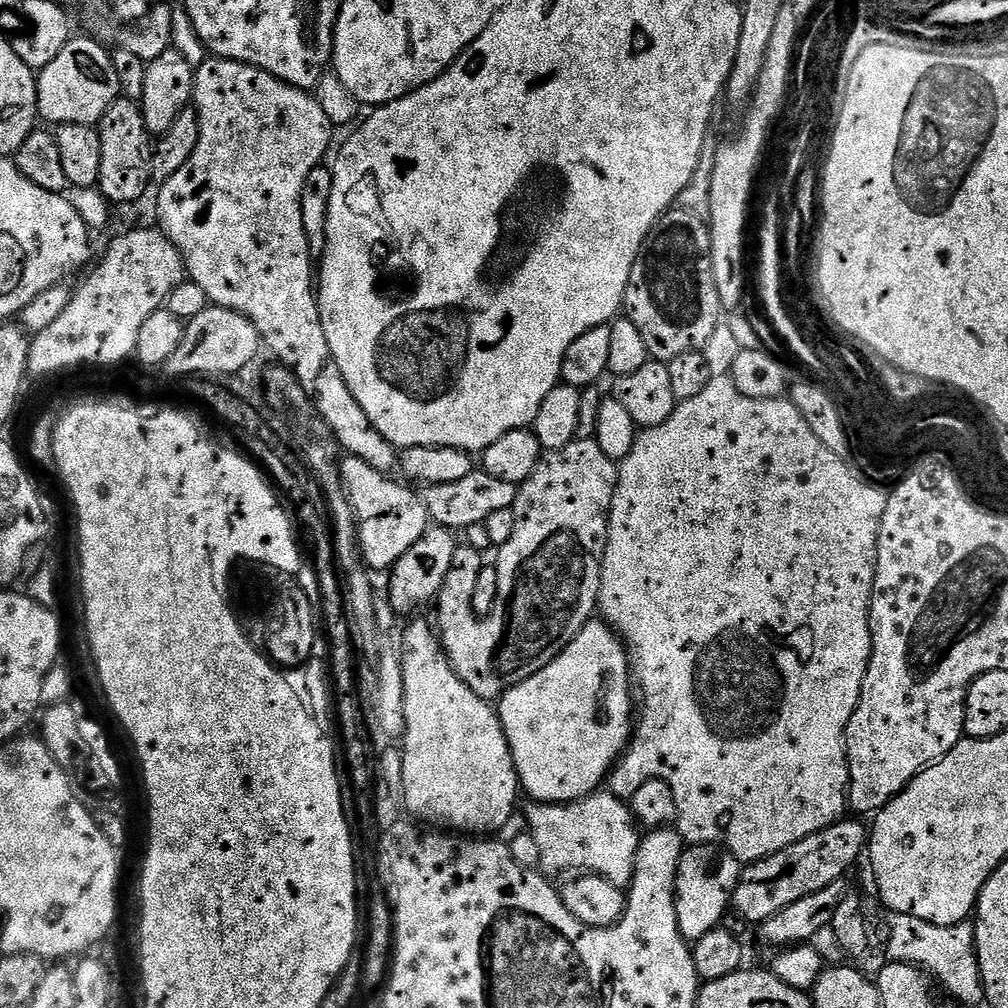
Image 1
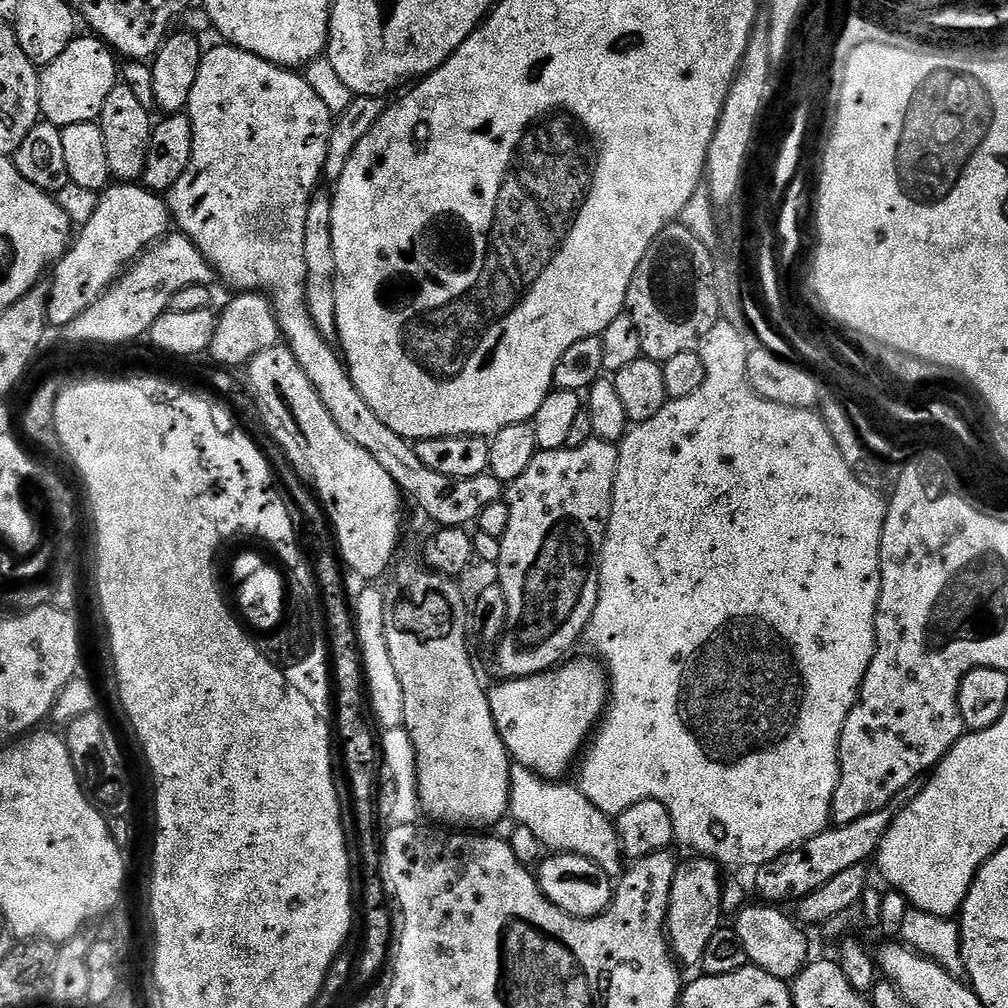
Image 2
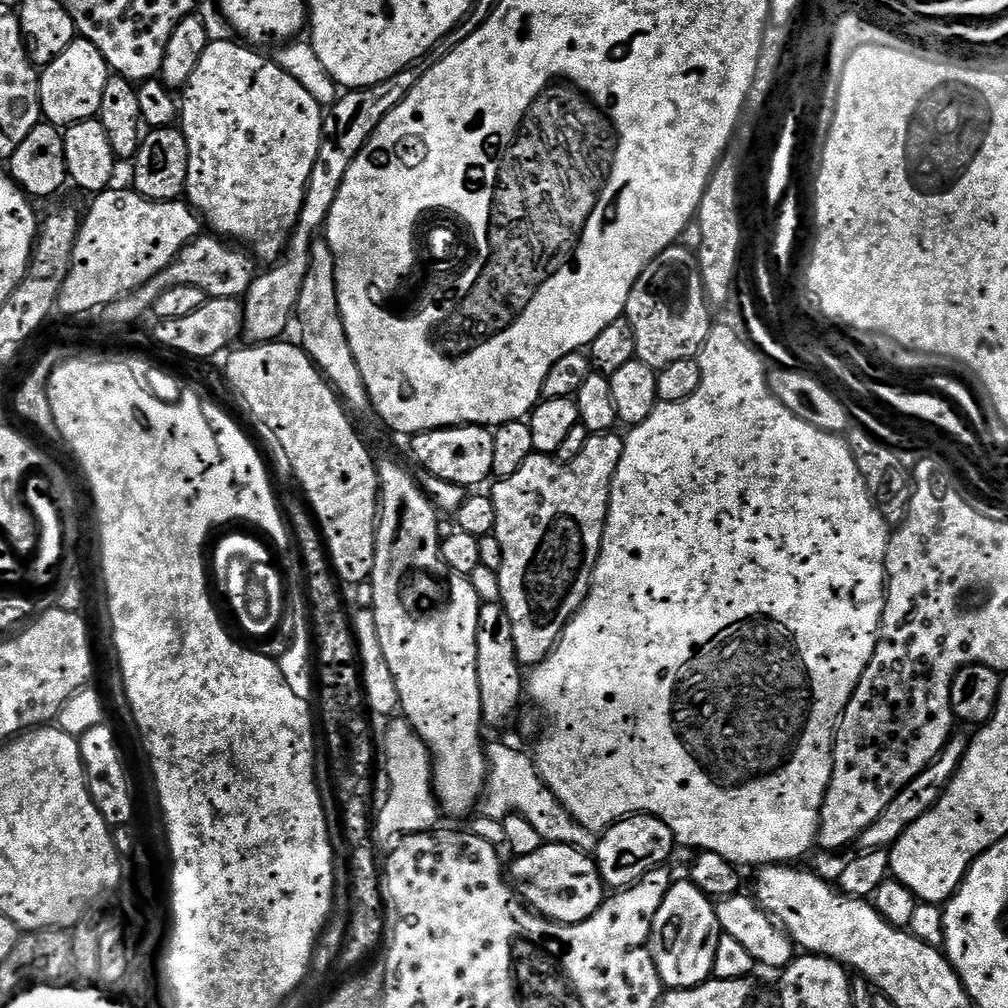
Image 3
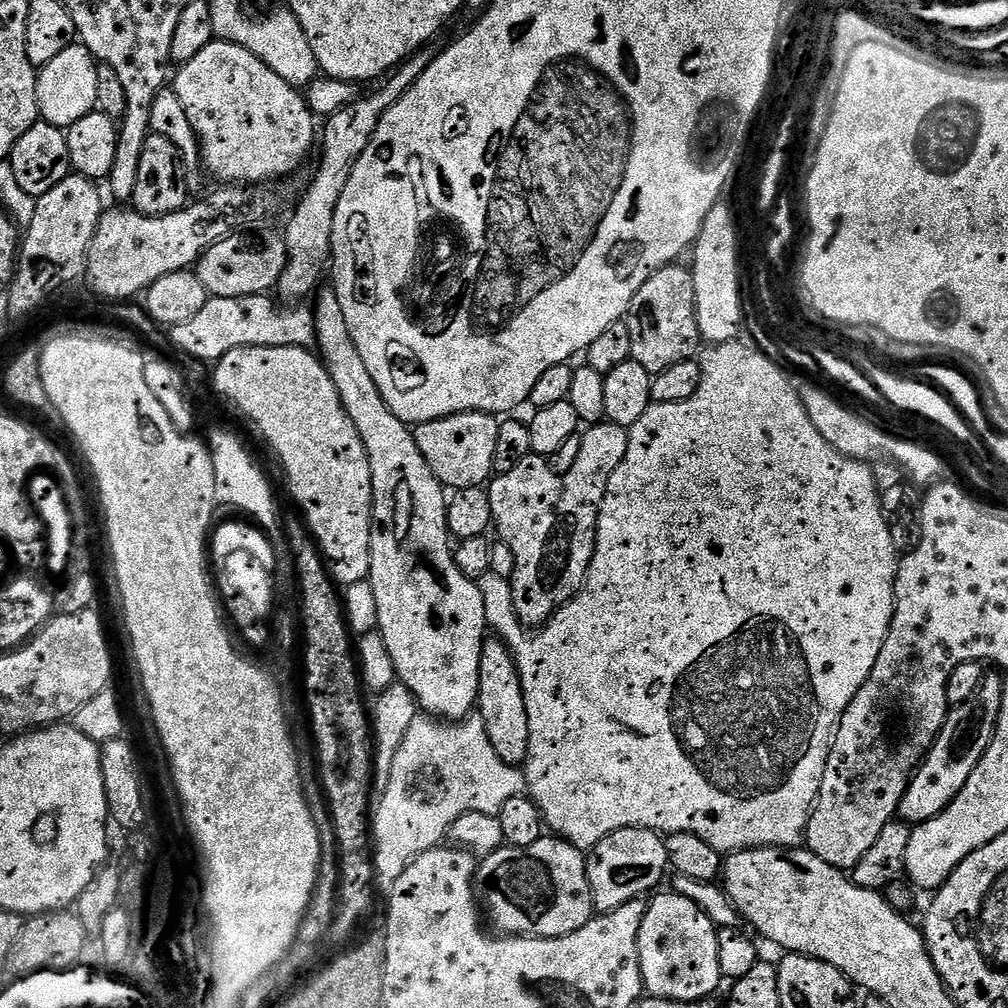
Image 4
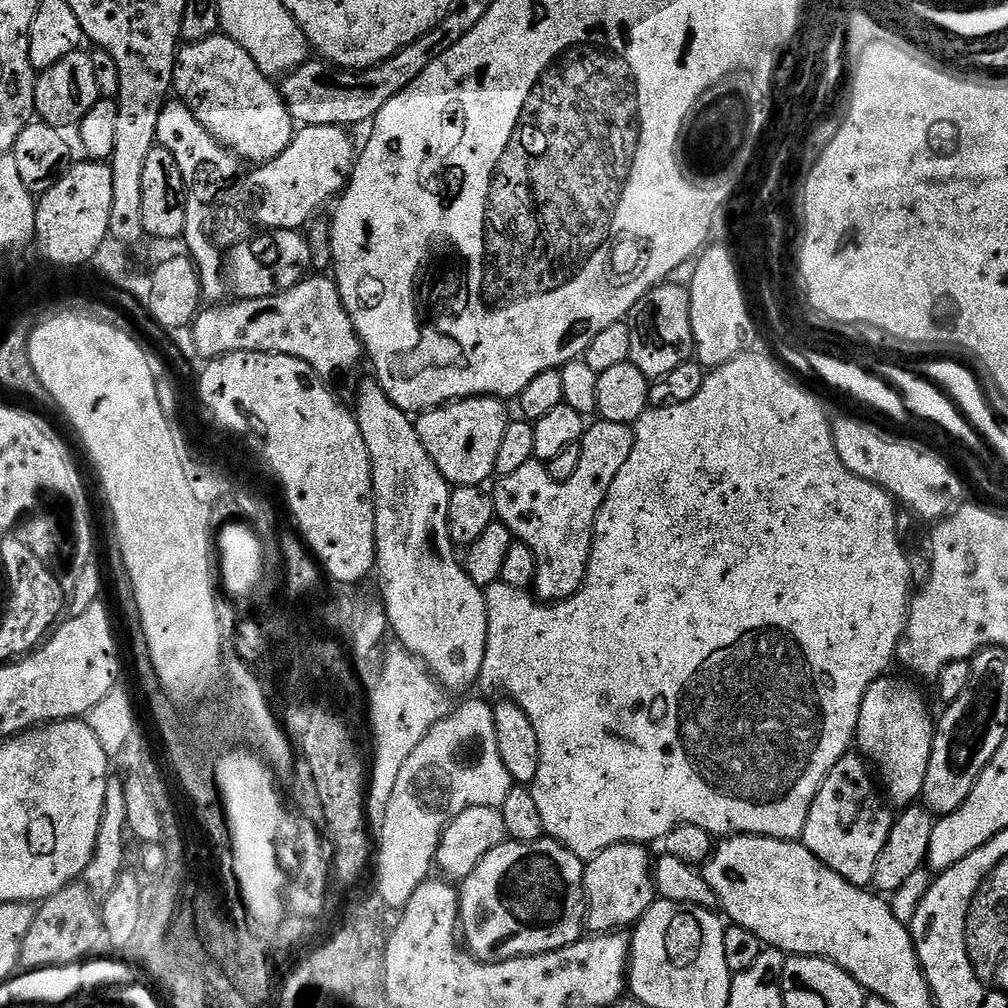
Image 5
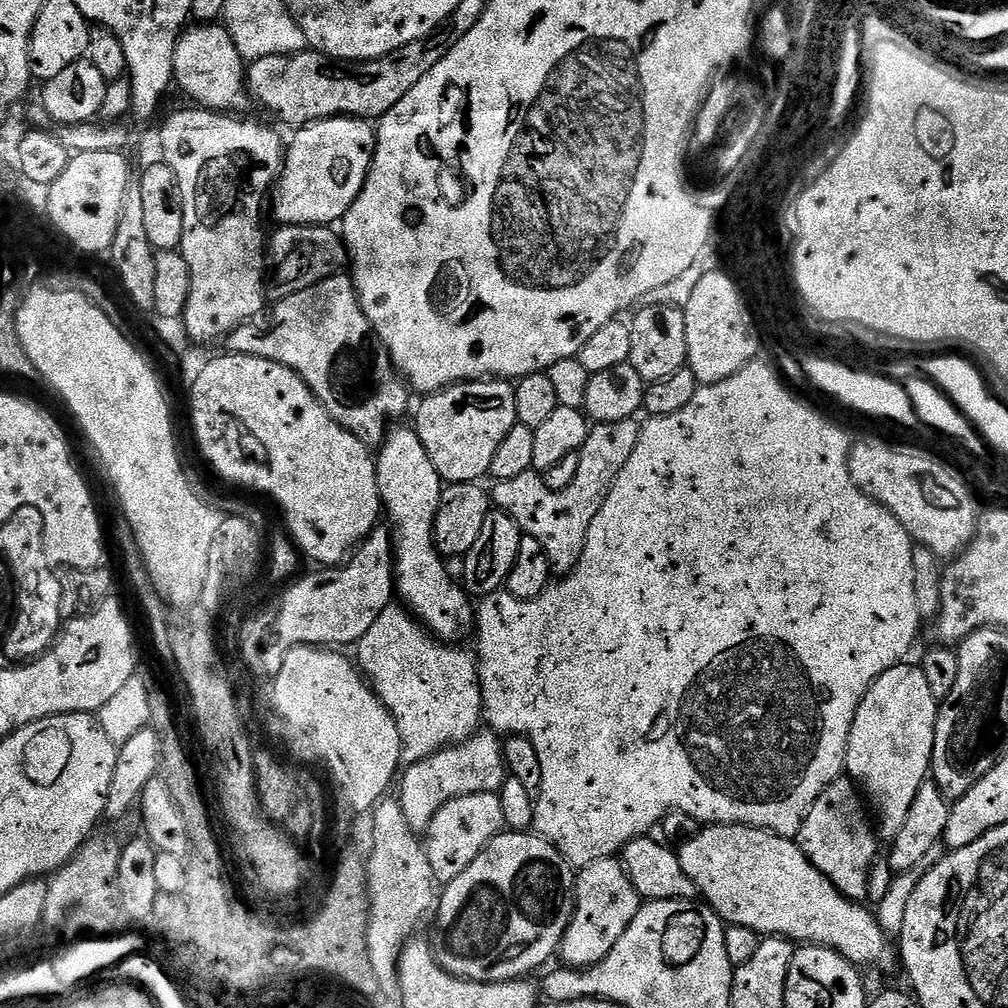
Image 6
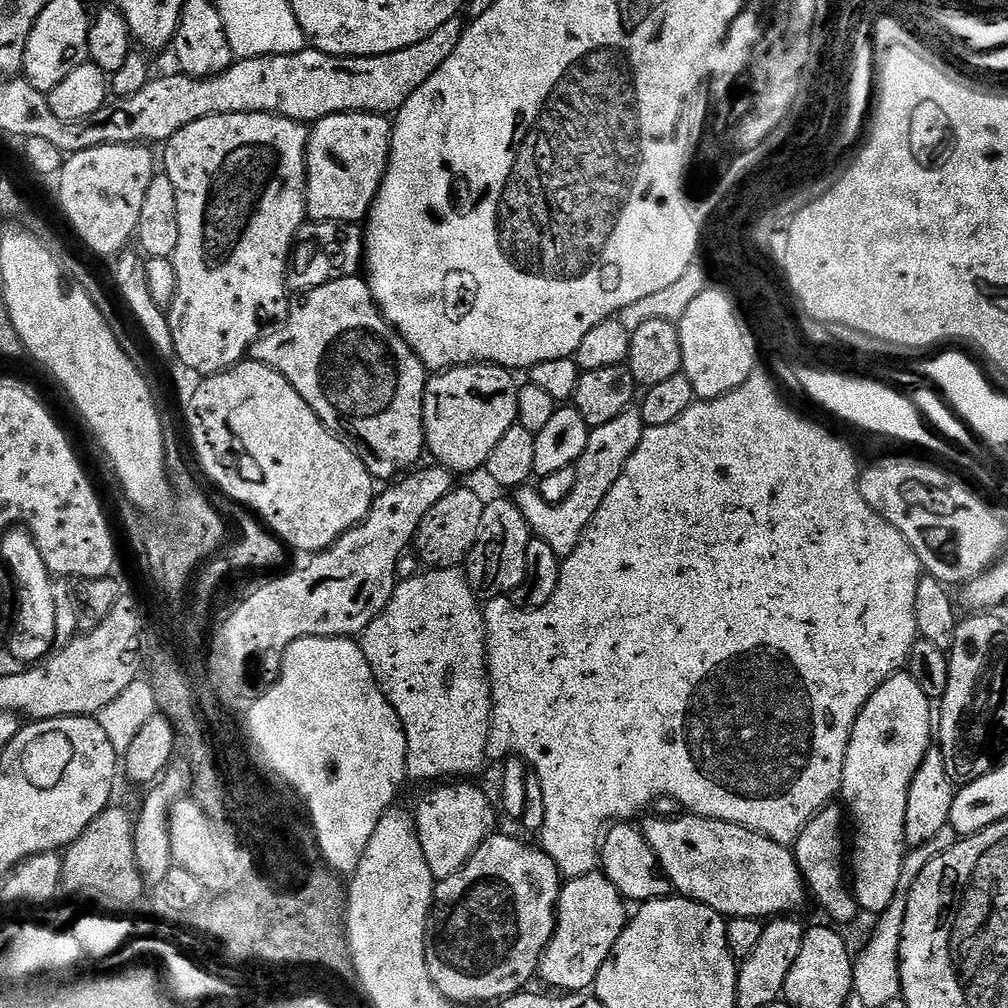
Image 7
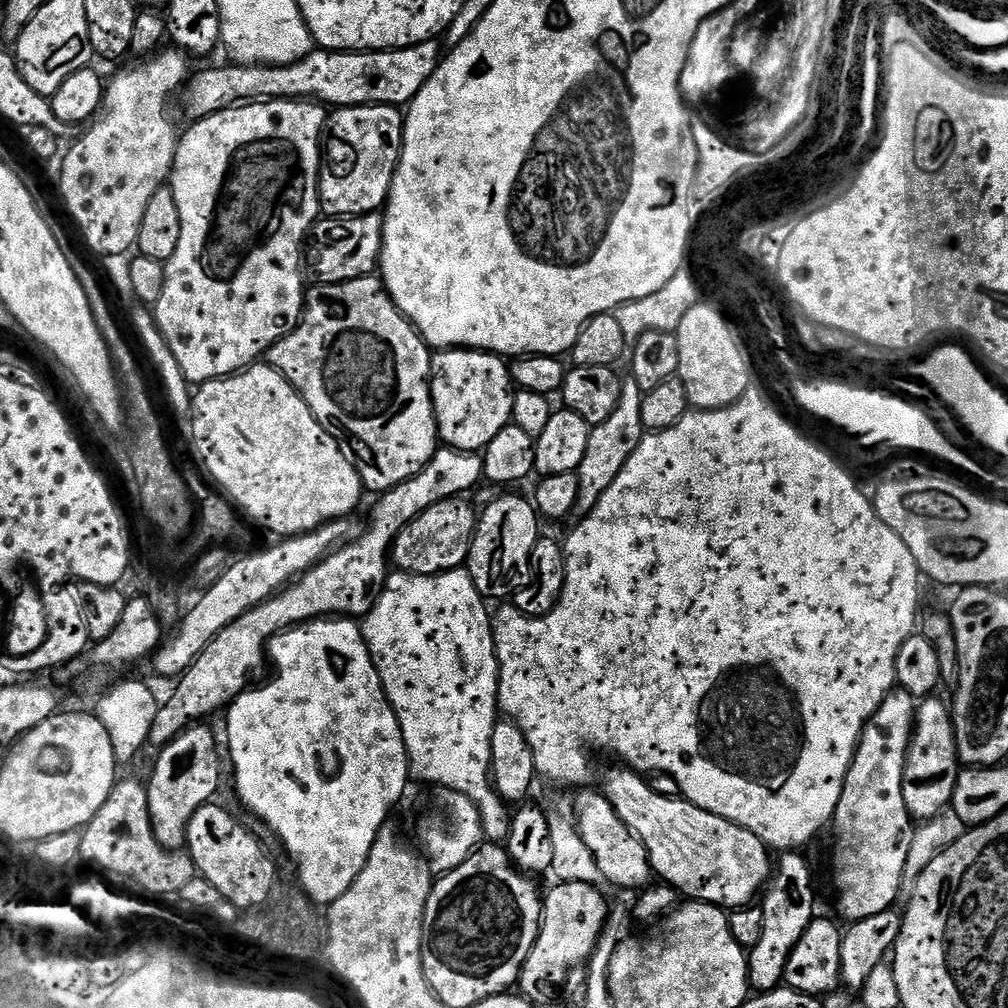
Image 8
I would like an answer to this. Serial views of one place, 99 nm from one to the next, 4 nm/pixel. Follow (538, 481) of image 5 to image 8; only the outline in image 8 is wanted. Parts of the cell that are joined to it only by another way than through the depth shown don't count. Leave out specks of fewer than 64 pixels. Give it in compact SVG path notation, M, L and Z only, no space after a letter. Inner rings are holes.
M628 378L621 383L620 397L618 406L614 406L614 414L606 418L606 422L595 425L590 434L590 446L586 446L586 458L582 458L578 469L580 477L580 489L578 490L578 502L576 503L576 512L587 514L598 506L598 498L610 490L614 478L626 466L630 454L638 450L638 446L643 442L646 429L642 426L642 402L644 393L640 391L638 382Z

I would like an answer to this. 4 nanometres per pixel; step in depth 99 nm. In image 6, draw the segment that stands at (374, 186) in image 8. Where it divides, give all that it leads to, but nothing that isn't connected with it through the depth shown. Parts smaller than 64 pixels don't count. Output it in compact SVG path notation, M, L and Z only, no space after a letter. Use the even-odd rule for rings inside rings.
M331 116L329 120L318 120L315 124L295 129L296 137L287 145L284 170L278 181L276 216L281 225L322 224L335 225L343 221L344 215L354 206L354 198L362 194L362 186L370 174L370 166L376 149L376 128L369 121L354 116Z

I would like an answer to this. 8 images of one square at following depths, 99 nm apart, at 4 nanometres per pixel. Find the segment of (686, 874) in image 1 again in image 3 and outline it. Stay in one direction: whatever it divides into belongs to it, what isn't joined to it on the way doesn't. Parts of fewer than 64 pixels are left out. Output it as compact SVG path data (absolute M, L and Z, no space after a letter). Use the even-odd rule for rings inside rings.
M688 878L673 882L666 898L662 898L662 906L658 906L658 914L654 914L652 936L648 939L654 966L665 989L693 988L713 979L714 953L720 935L715 903L700 885Z

